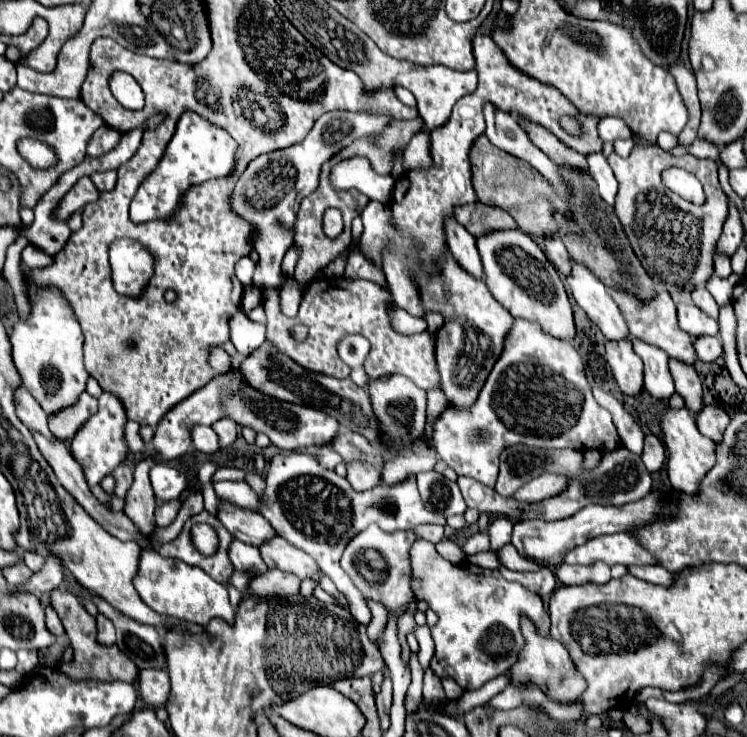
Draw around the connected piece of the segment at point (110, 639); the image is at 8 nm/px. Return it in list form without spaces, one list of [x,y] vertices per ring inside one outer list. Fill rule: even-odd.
[[[98,613],[96,621],[98,621],[98,641],[100,643],[114,643],[116,641],[114,625],[110,623],[110,619],[106,619],[102,613]]]

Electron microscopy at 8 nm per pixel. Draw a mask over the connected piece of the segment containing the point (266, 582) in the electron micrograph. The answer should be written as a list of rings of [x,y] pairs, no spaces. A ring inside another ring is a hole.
[[[270,569],[266,575],[258,575],[252,579],[248,593],[258,597],[270,597],[270,595],[298,595],[300,591],[300,579],[296,575],[290,575],[286,571]]]

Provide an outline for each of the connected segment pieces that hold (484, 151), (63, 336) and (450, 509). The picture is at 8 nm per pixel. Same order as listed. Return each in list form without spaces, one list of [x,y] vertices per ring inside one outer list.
[[[482,133],[474,147],[470,149],[470,167],[472,167],[472,183],[478,199],[488,205],[498,205],[504,211],[508,211],[514,221],[518,223],[518,229],[530,235],[550,235],[556,233],[556,223],[552,219],[554,211],[562,211],[568,215],[566,203],[534,167],[528,163],[522,163],[522,159],[514,159],[514,155],[506,155],[506,151],[494,147],[490,139]]]
[[[44,289],[42,293],[30,293],[30,325],[14,325],[10,335],[14,365],[22,377],[24,387],[34,395],[46,415],[56,415],[64,407],[72,407],[78,395],[86,391],[86,379],[90,377],[82,361],[82,331],[72,315],[70,305],[62,299],[58,289]]]
[[[436,471],[418,473],[418,491],[428,511],[440,513],[444,517],[466,511],[466,503],[458,485]]]

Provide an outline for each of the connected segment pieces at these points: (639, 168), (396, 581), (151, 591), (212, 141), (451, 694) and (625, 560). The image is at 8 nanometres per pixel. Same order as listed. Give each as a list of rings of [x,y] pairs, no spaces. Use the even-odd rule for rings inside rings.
[[[656,145],[634,147],[626,159],[612,153],[608,157],[608,163],[620,185],[614,201],[616,215],[636,257],[640,259],[642,267],[646,267],[646,273],[654,281],[678,291],[692,291],[696,287],[702,287],[712,275],[714,247],[722,233],[722,225],[728,219],[728,197],[720,189],[716,161],[700,159],[690,153],[674,157],[672,153],[664,153]],[[666,167],[682,167],[686,171],[692,171],[704,185],[706,203],[694,205],[670,191],[662,183],[662,171],[666,171]]]
[[[370,525],[366,531],[358,533],[348,543],[340,565],[366,599],[382,603],[390,613],[398,613],[414,597],[412,565],[410,565],[412,543],[414,543],[414,531],[386,533],[378,525]]]
[[[142,551],[134,587],[144,603],[156,613],[164,613],[198,625],[206,625],[212,617],[222,617],[228,623],[234,623],[234,607],[228,601],[226,587],[206,575],[206,571],[202,571],[200,567],[188,565],[180,559],[164,559],[156,551]]]
[[[184,111],[176,125],[176,133],[164,151],[162,161],[150,173],[150,177],[142,181],[136,197],[130,203],[132,221],[144,223],[152,219],[170,217],[180,201],[180,195],[190,185],[198,185],[198,183],[218,179],[218,177],[228,177],[236,163],[236,151],[238,151],[238,143],[232,139],[228,131],[210,123],[208,119],[202,119],[194,111]]]
[[[444,679],[444,681],[442,681],[442,687],[444,687],[448,699],[454,699],[454,701],[456,701],[456,699],[460,699],[460,697],[464,695],[464,691],[454,683],[454,679]]]
[[[614,533],[614,535],[602,535],[588,539],[584,545],[574,547],[566,553],[564,563],[580,563],[590,565],[594,561],[606,561],[610,567],[616,563],[622,565],[644,565],[644,563],[656,563],[656,559],[642,549],[636,539],[630,539],[626,533]]]

